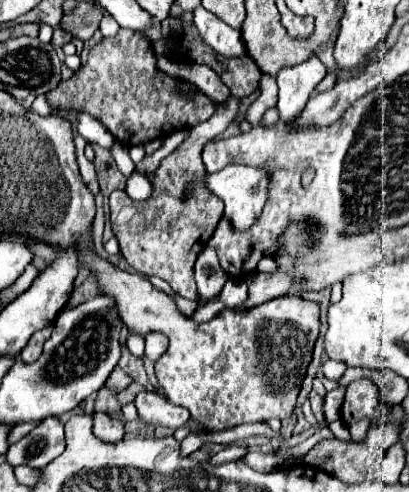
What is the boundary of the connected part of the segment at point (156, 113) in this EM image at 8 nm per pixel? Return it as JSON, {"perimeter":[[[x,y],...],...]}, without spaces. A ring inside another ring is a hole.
{"perimeter":[[[120,30],[120,34],[114,36],[114,44],[106,38],[92,48],[88,64],[80,66],[70,80],[62,80],[54,90],[50,90],[46,100],[54,110],[74,108],[88,112],[128,148],[156,138],[166,138],[182,128],[196,126],[198,110],[200,122],[206,122],[216,110],[212,100],[192,82],[158,70],[156,54],[148,36],[132,30]]]}

